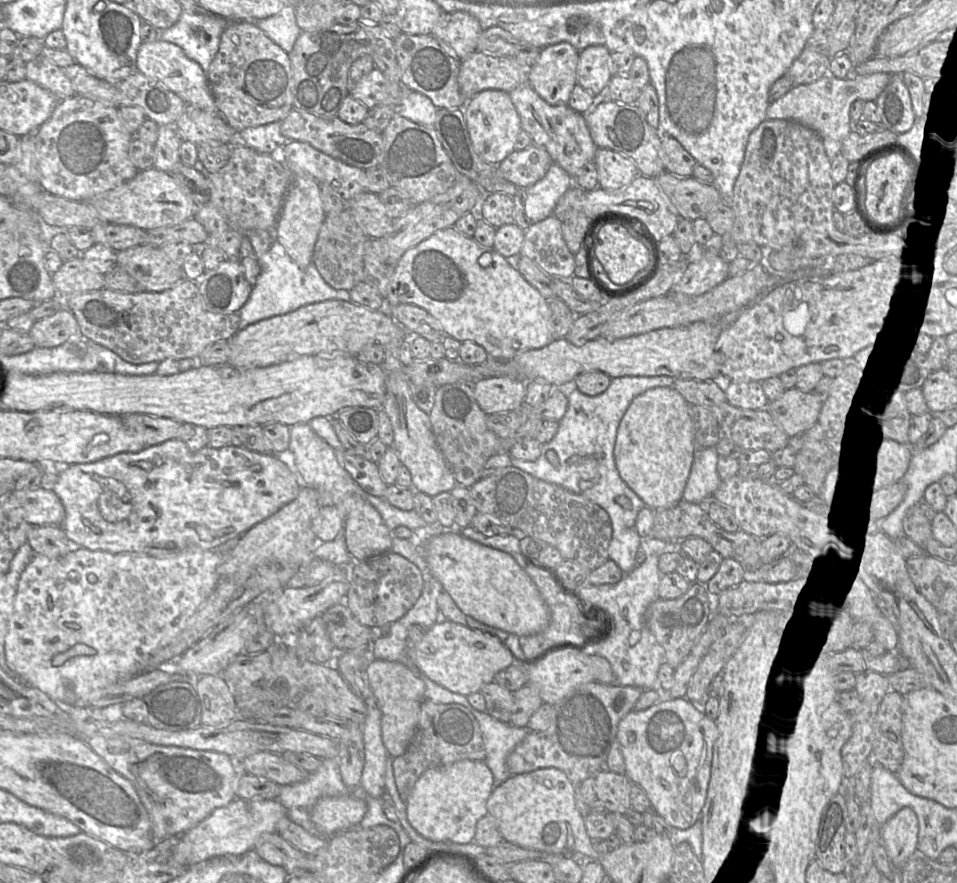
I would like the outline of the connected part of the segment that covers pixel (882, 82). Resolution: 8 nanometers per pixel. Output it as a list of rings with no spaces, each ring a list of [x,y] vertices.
[[[829,73],[811,84],[794,86],[785,95],[772,101],[767,109],[767,119],[784,119],[799,122],[821,137],[827,156],[833,160],[842,150],[843,142],[853,129],[850,109],[856,100],[876,100],[886,88],[891,74],[871,75],[851,74],[845,79],[836,78]]]

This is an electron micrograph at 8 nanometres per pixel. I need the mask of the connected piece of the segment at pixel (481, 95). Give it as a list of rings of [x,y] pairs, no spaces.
[[[487,89],[479,92],[463,105],[468,133],[476,153],[486,162],[498,165],[515,149],[515,142],[522,130],[519,114],[508,92]]]

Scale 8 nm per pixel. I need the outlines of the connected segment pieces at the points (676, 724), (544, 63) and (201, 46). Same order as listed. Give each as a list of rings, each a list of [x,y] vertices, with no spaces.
[[[687,698],[662,699],[645,710],[631,710],[618,724],[616,740],[620,743],[625,761],[625,775],[646,792],[652,809],[672,827],[688,829],[700,819],[712,772],[714,749],[720,737],[716,722],[703,712],[703,704],[693,704]]]
[[[568,42],[544,47],[529,71],[527,84],[547,103],[566,105],[577,84],[578,61],[579,51]]]
[[[183,10],[179,19],[169,28],[157,29],[158,38],[178,45],[185,55],[197,62],[207,73],[210,63],[218,51],[220,37],[229,20],[212,13],[193,13]]]

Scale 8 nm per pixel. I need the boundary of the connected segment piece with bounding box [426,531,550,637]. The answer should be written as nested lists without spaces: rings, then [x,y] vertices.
[[[460,532],[431,538],[426,545],[431,575],[452,597],[461,611],[480,623],[519,637],[537,634],[550,622],[550,612],[536,585],[508,553],[470,540]]]

